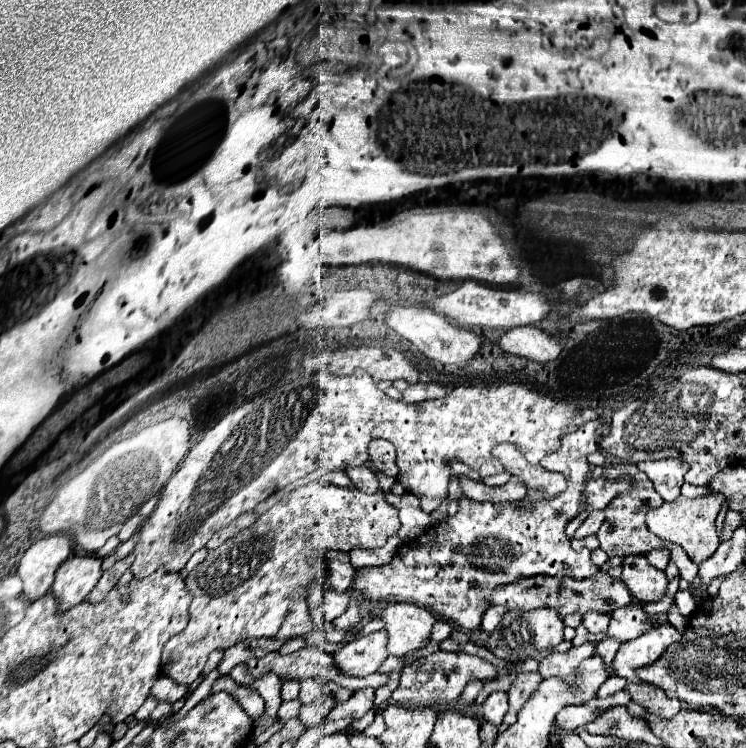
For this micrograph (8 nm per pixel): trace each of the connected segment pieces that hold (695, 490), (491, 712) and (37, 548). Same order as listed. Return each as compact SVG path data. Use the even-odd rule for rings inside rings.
M687 482L681 487L681 495L688 499L695 499L699 496L704 496L709 492L706 486L693 486Z
M493 692L483 702L483 718L495 726L503 724L503 716L507 714L507 694L505 692Z
M53 534L37 540L19 560L17 574L23 580L23 594L27 600L37 600L49 592L55 570L73 552L71 538L67 534Z

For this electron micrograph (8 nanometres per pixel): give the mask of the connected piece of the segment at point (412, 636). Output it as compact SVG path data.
M409 602L387 604L377 612L377 616L385 620L385 630L389 634L387 650L397 656L423 648L431 638L433 624L437 622L437 616L427 608Z

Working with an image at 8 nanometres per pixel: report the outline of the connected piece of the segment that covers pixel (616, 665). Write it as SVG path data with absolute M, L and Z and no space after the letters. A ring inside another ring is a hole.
M655 626L641 634L635 640L623 642L613 658L613 672L615 676L633 680L637 678L635 670L641 666L649 666L663 656L663 652L673 644L679 642L681 634L673 626Z

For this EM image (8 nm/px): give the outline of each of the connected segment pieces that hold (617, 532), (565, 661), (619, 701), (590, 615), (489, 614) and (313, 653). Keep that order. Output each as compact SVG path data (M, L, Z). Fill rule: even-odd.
M611 464L611 466L607 466L607 468L603 470L603 476L609 478L609 480L617 480L617 478L627 476L627 478L631 480L633 488L631 488L629 492L617 494L617 496L611 500L611 504L603 510L605 520L603 520L603 524L601 524L599 532L597 532L597 540L599 540L599 544L601 544L601 550L605 550L611 558L613 558L613 556L629 556L629 554L643 554L643 556L645 556L645 554L649 554L649 552L653 552L653 550L669 550L669 554L671 554L671 556L669 556L669 562L673 562L673 564L679 568L683 580L691 582L691 580L695 578L695 574L697 574L697 564L695 564L695 562L691 564L691 562L689 562L689 556L687 556L677 544L671 544L671 542L665 542L665 540L657 538L657 536L651 534L649 528L645 526L645 514L647 514L647 510L649 510L649 508L659 508L661 502L663 502L663 500L659 498L659 494L655 492L653 484L649 482L649 478L645 478L645 474L643 474L635 464Z
M581 644L581 646L573 646L569 652L565 654L551 654L547 656L541 664L539 664L539 672L543 678L551 678L551 676L561 676L565 674L565 678L569 678L569 674L573 674L575 666L581 664L581 660L589 658L595 654L595 644Z
M621 690L606 698L593 698L591 702L581 704L581 706L565 706L557 714L557 726L565 728L565 730L585 726L587 722L593 722L597 716L601 716L605 710L614 706L627 706L627 702L629 702L629 694L625 690Z
M587 612L583 616L583 624L589 632L593 634L603 634L607 632L607 626L609 626L609 620L611 620L611 614L603 614L603 612Z
M491 606L491 608L485 612L485 616L483 616L481 628L483 628L485 632L493 632L493 630L497 628L497 624L501 622L501 618L505 616L505 612L507 612L507 608L503 608L503 606Z
M305 646L289 656L281 656L279 652L271 652L267 654L265 658L249 658L247 660L247 668L249 672L259 678L261 674L265 672L275 672L277 676L281 678L291 678L291 680L303 680L303 678L315 678L315 676L323 676L323 678L333 678L339 686L347 686L351 690L361 690L361 688L379 688L379 686L385 686L389 682L389 672L381 674L381 672L375 672L371 676L365 676L365 678L355 678L355 676L345 676L333 662L333 656L327 654L325 650L317 648L317 646Z

